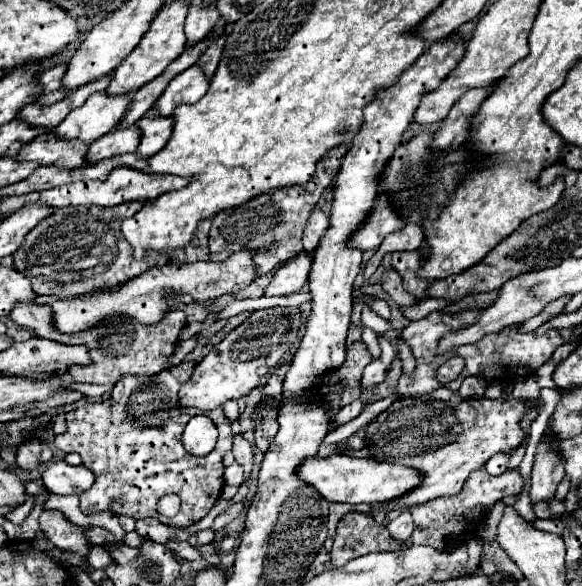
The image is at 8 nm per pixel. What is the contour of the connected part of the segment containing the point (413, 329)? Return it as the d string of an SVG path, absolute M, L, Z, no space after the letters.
M435 311L435 313L429 313L427 317L423 319L417 319L417 321L411 321L403 331L401 331L401 337L411 345L413 349L413 355L417 359L417 371L423 373L421 377L413 377L411 381L407 377L401 377L399 379L399 385L397 385L397 393L399 395L409 395L409 391L415 391L415 389L425 389L425 393L429 391L435 391L441 387L441 383L435 379L435 371L437 367L441 365L443 357L433 357L433 345L437 345L437 337L441 337L441 333L449 333L449 329L461 329L461 325L469 325L469 321L473 321L473 317L477 317L479 311L461 311L461 313L455 313L455 315L447 315L443 311Z

